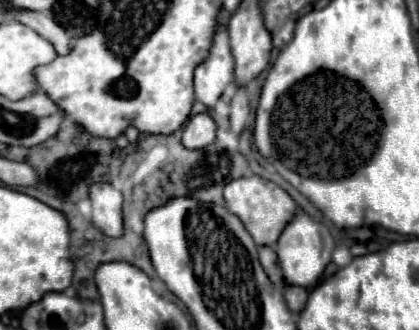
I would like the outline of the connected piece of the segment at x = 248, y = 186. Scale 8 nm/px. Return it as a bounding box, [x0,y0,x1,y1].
[224,176,296,246]

